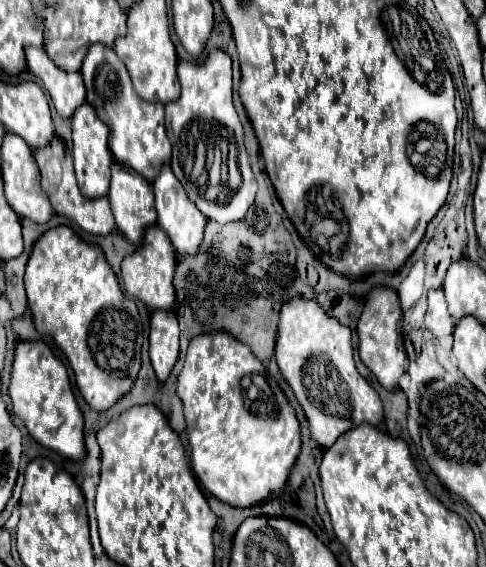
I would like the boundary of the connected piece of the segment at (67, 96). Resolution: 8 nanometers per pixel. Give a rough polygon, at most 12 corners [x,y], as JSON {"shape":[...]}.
{"shape":[[42,48],[24,50],[56,112],[72,118],[84,104],[80,72],[58,70]]}

